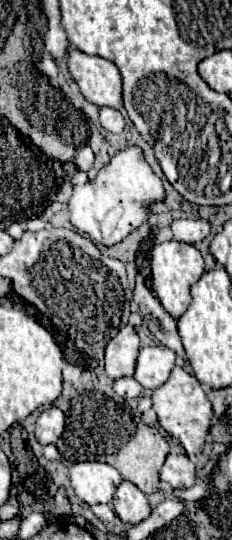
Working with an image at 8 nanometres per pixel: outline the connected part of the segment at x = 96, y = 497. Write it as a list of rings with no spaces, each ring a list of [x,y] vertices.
[[[75,463],[71,469],[71,487],[79,501],[87,505],[111,503],[117,485],[123,481],[121,473],[109,463]]]

